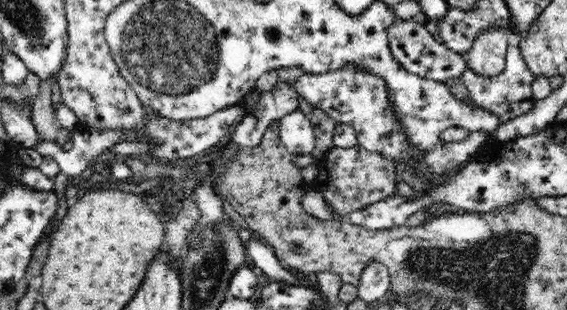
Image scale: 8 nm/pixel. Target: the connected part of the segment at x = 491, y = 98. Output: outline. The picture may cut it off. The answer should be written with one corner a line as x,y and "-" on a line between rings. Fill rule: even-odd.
512,32
507,37
507,60
505,69
495,77
485,77
485,75
477,75
475,71
471,71
467,66
461,74
463,84
469,90
472,101
480,108
485,108
490,112
498,115
502,122
513,120
519,115
525,115
532,109
536,99
533,95
532,83
535,80
533,72
529,70
518,47
521,36

